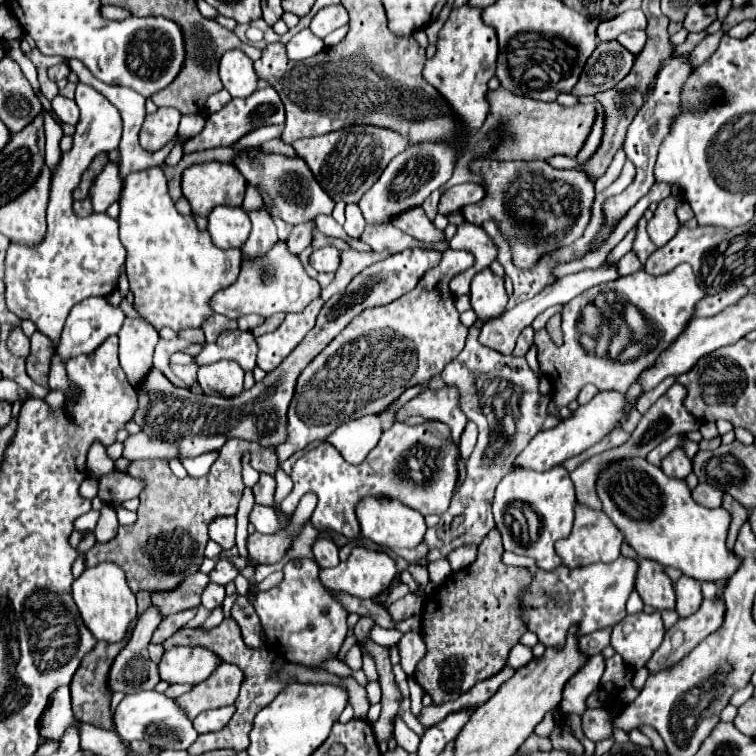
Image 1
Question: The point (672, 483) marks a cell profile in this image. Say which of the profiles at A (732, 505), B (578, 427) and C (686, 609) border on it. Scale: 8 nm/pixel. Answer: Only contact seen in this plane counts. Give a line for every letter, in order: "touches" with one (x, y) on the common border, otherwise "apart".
A: touches (727, 528)
B: apart
C: touches (692, 578)

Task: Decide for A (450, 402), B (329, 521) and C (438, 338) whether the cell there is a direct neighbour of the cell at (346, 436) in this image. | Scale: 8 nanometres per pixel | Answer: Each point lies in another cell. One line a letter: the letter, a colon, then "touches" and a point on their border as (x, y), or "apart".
A: touches (406, 402)
B: touches (367, 453)
C: touches (376, 412)

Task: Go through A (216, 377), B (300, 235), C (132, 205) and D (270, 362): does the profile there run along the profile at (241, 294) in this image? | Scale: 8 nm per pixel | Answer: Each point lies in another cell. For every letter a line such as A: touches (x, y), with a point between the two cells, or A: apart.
A: apart
B: touches (289, 250)
C: touches (225, 287)
D: touches (304, 308)

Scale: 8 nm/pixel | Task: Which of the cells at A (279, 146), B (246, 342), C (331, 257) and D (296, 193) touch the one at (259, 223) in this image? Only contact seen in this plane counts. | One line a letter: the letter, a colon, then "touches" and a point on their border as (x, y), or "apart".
A: apart
B: apart
C: apart
D: touches (268, 210)

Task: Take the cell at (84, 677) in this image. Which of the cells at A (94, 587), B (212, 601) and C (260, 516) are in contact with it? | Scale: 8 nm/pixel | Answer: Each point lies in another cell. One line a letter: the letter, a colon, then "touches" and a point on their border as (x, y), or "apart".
A: touches (111, 643)
B: apart
C: apart

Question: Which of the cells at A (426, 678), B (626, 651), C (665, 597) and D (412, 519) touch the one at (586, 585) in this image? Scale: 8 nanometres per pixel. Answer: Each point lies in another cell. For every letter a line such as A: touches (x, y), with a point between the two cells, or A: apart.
A: touches (519, 604)
B: touches (619, 621)
C: touches (635, 574)
D: apart

